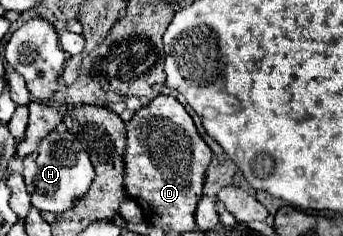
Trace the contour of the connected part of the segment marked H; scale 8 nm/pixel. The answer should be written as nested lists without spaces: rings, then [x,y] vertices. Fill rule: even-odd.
[[[65,125],[51,131],[39,145],[37,151],[23,159],[25,171],[25,183],[27,191],[31,193],[31,205],[39,211],[51,211],[51,213],[65,213],[75,207],[79,199],[89,191],[91,181],[95,177],[91,159],[87,151],[81,147],[81,143],[71,135]]]

